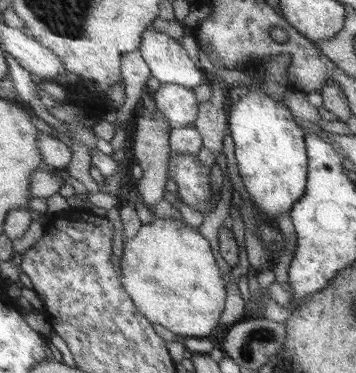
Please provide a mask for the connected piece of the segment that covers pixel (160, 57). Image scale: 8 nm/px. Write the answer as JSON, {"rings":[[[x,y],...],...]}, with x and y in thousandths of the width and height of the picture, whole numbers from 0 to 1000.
{"rings":[[[416,72],[404,80],[390,139],[452,225],[492,223],[539,239],[567,225],[573,206],[556,180],[534,164],[511,121],[469,91]]]}

